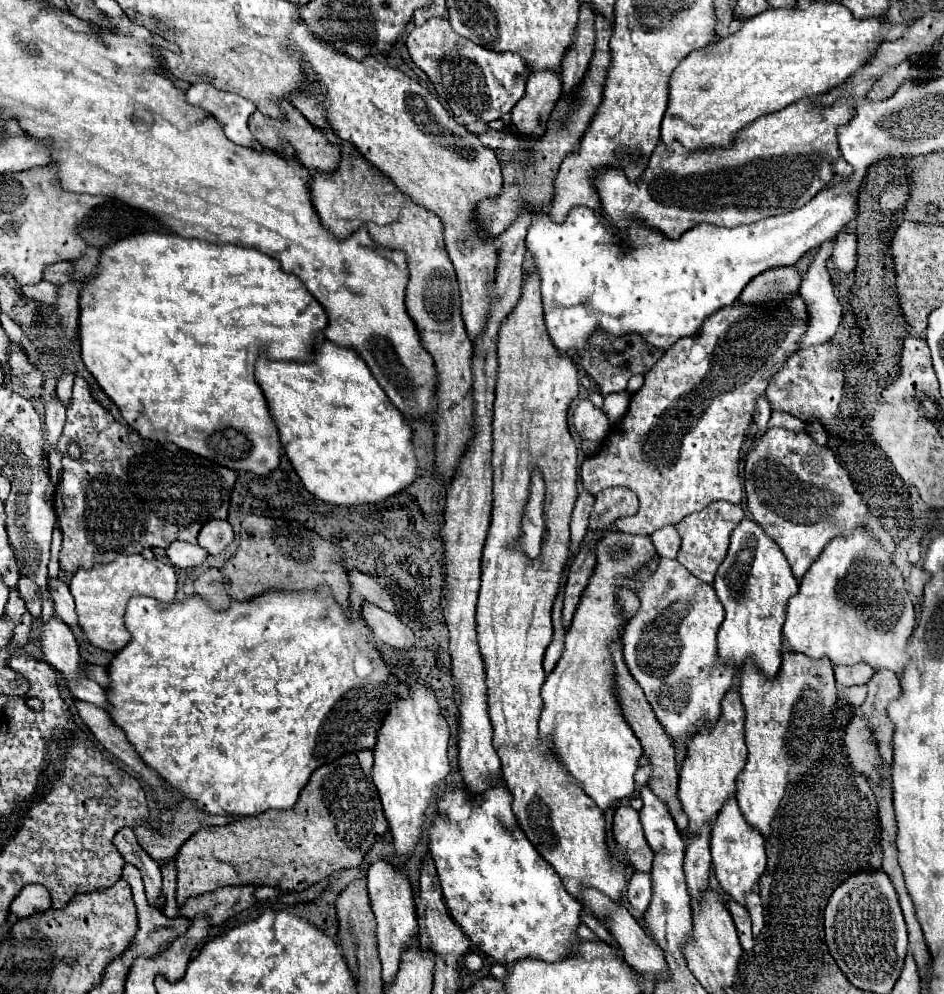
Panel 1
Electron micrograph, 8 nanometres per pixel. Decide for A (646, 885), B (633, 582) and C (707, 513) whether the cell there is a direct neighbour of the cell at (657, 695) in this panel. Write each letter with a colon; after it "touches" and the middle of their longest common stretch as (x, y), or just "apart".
A: apart
B: touches (649, 575)
C: touches (692, 573)

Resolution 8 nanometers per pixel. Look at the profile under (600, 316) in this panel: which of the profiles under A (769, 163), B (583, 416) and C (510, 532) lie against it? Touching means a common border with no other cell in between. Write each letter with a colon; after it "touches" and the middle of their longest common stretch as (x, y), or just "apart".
A: touches (718, 225)
B: apart
C: touches (545, 325)

